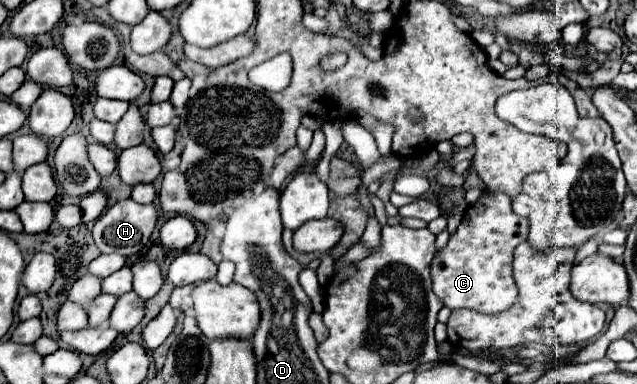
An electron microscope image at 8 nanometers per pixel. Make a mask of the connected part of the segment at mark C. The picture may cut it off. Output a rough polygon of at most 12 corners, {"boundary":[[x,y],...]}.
{"boundary":[[484,191],[432,261],[450,309],[504,311],[528,219]]}

